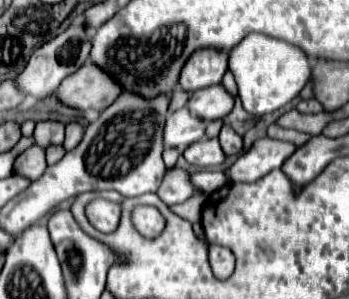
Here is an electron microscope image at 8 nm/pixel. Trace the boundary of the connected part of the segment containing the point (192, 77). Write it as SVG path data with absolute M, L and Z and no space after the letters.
M198 51L190 55L186 67L182 67L180 85L184 91L192 93L196 89L216 85L222 81L222 75L228 69L228 53L226 51Z

